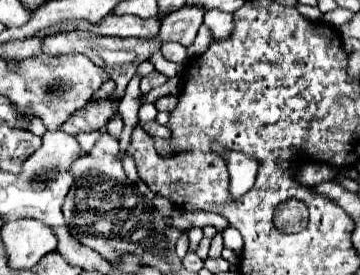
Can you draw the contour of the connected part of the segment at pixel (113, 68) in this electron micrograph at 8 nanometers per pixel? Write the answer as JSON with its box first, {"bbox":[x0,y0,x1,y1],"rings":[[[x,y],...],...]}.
{"bbox":[43,32,151,98],"rings":[[[63,32],[63,34],[53,34],[43,38],[43,52],[49,56],[65,56],[65,54],[85,54],[97,66],[105,68],[111,78],[117,84],[117,98],[123,96],[129,80],[135,76],[135,70],[141,62],[145,62],[151,56],[151,40],[141,40],[141,38],[103,38],[95,36],[91,32]]]}

